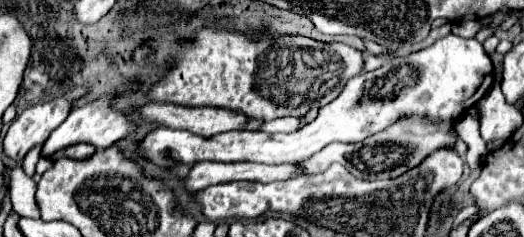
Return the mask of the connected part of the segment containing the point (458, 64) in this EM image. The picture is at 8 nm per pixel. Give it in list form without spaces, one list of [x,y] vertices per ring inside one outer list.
[[[446,35],[428,49],[422,49],[408,57],[390,59],[376,71],[356,75],[346,83],[338,99],[324,105],[312,123],[294,133],[222,133],[214,139],[202,139],[200,135],[194,135],[190,131],[160,127],[142,141],[142,151],[148,161],[160,167],[198,161],[258,161],[268,165],[294,163],[308,159],[332,141],[362,141],[388,127],[394,119],[398,119],[398,115],[416,113],[430,115],[430,119],[458,119],[486,95],[492,83],[494,67],[482,43],[478,43],[476,39]]]

